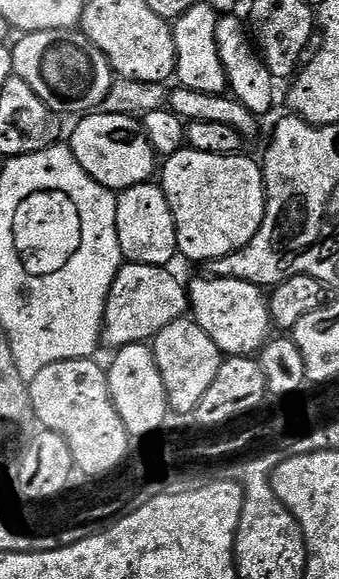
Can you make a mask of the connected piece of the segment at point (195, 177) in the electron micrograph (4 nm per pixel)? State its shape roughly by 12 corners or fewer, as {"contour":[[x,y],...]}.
{"contour":[[182,149],[159,185],[178,252],[208,264],[259,233],[265,172]]}

